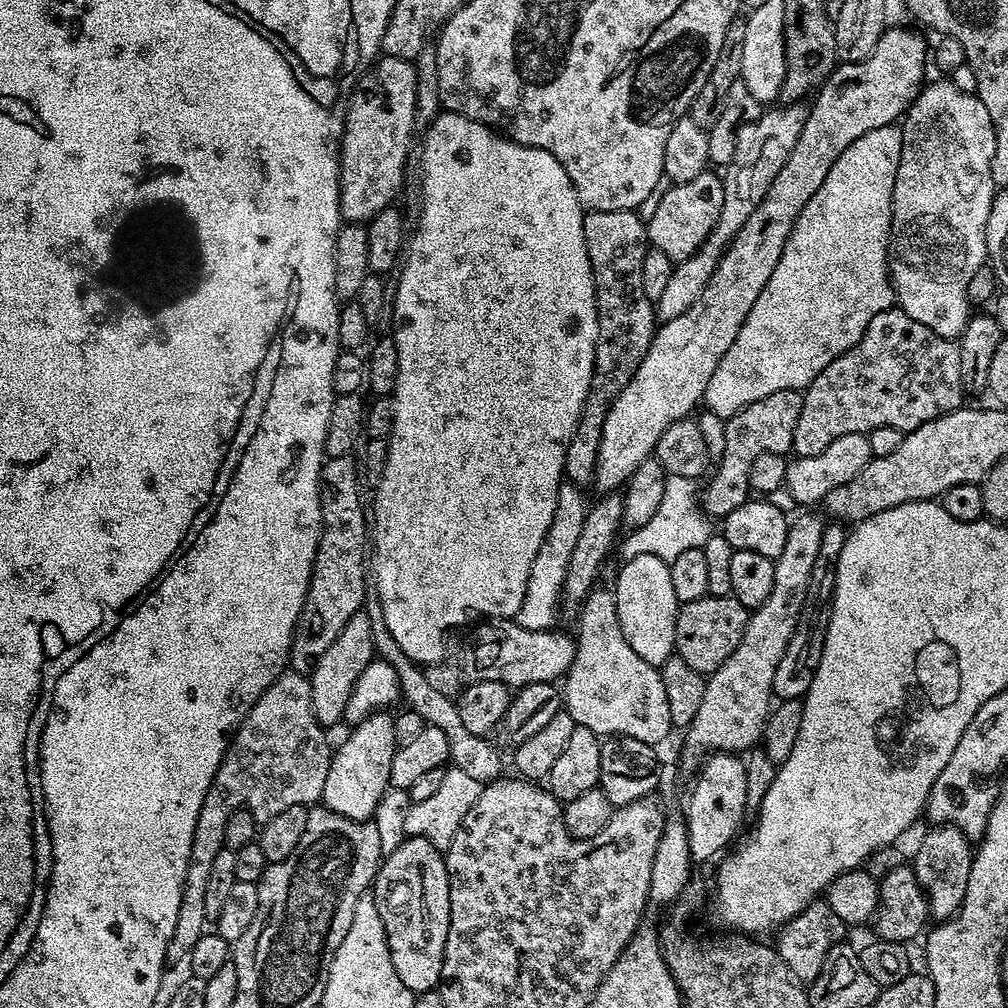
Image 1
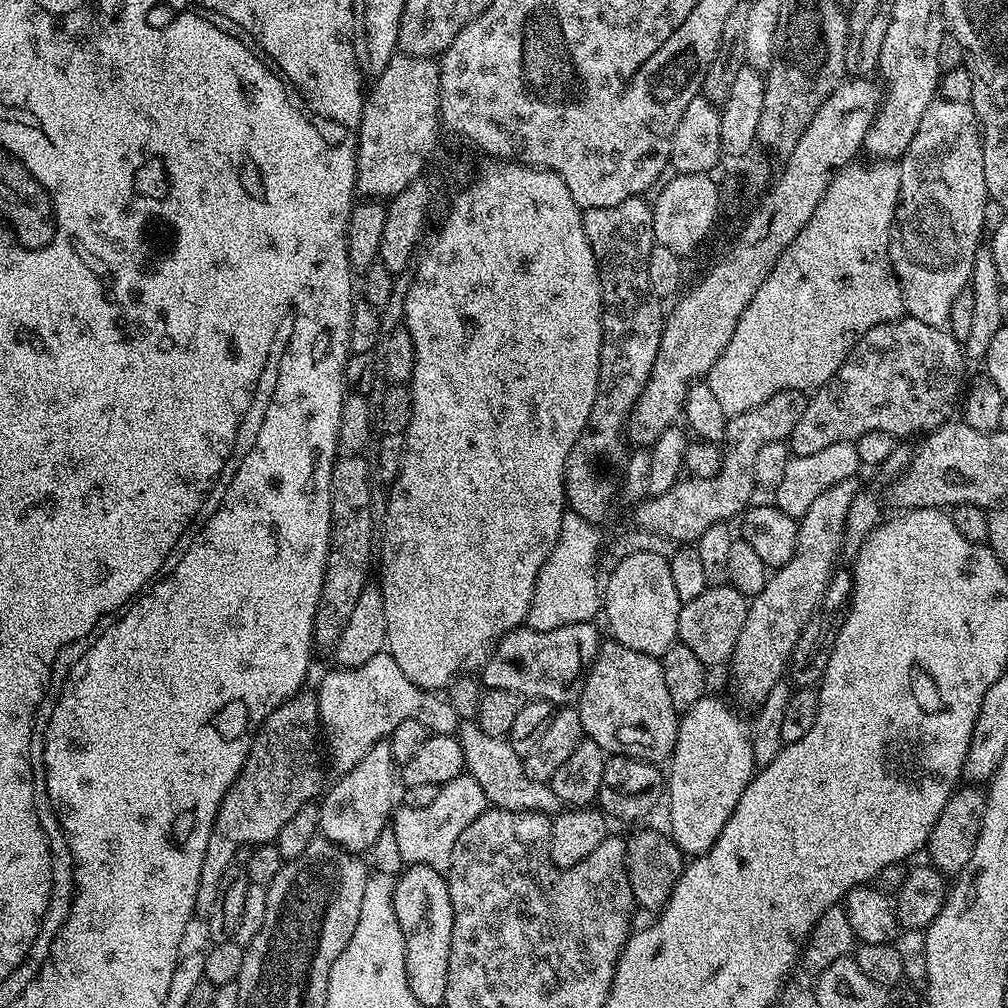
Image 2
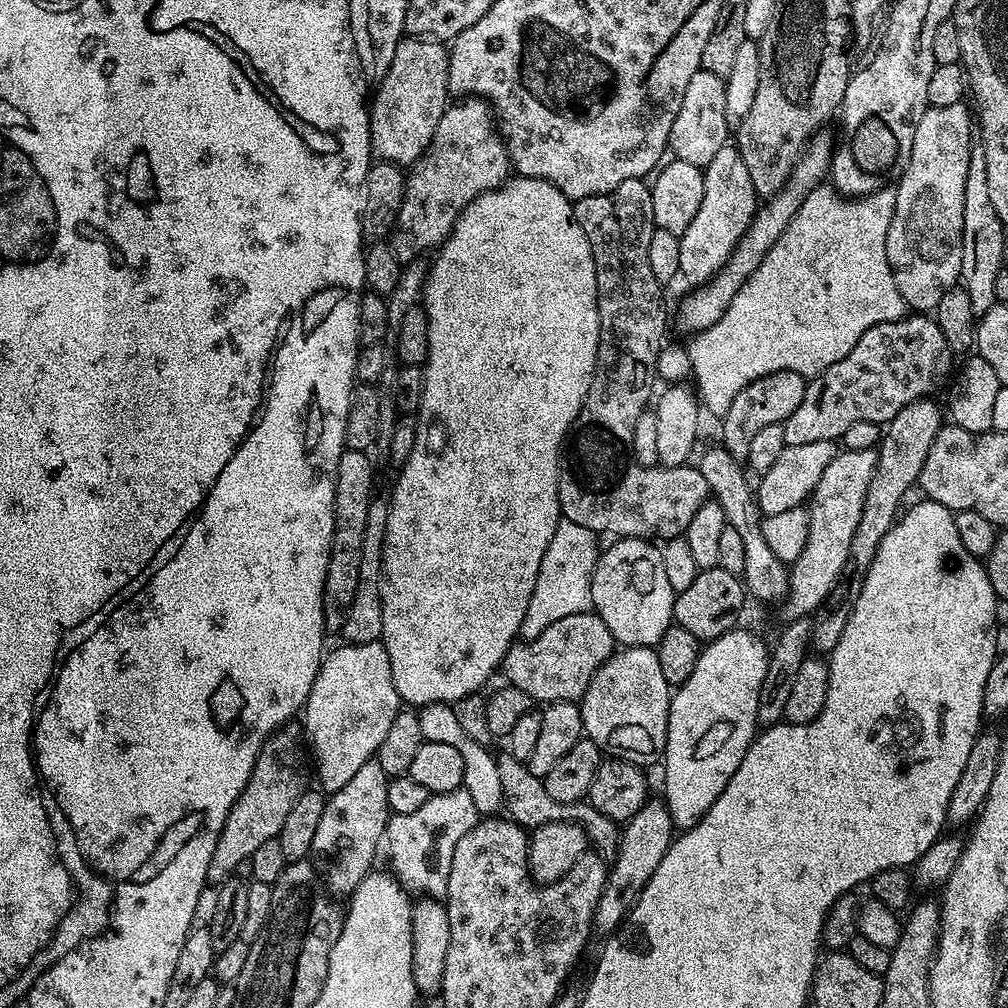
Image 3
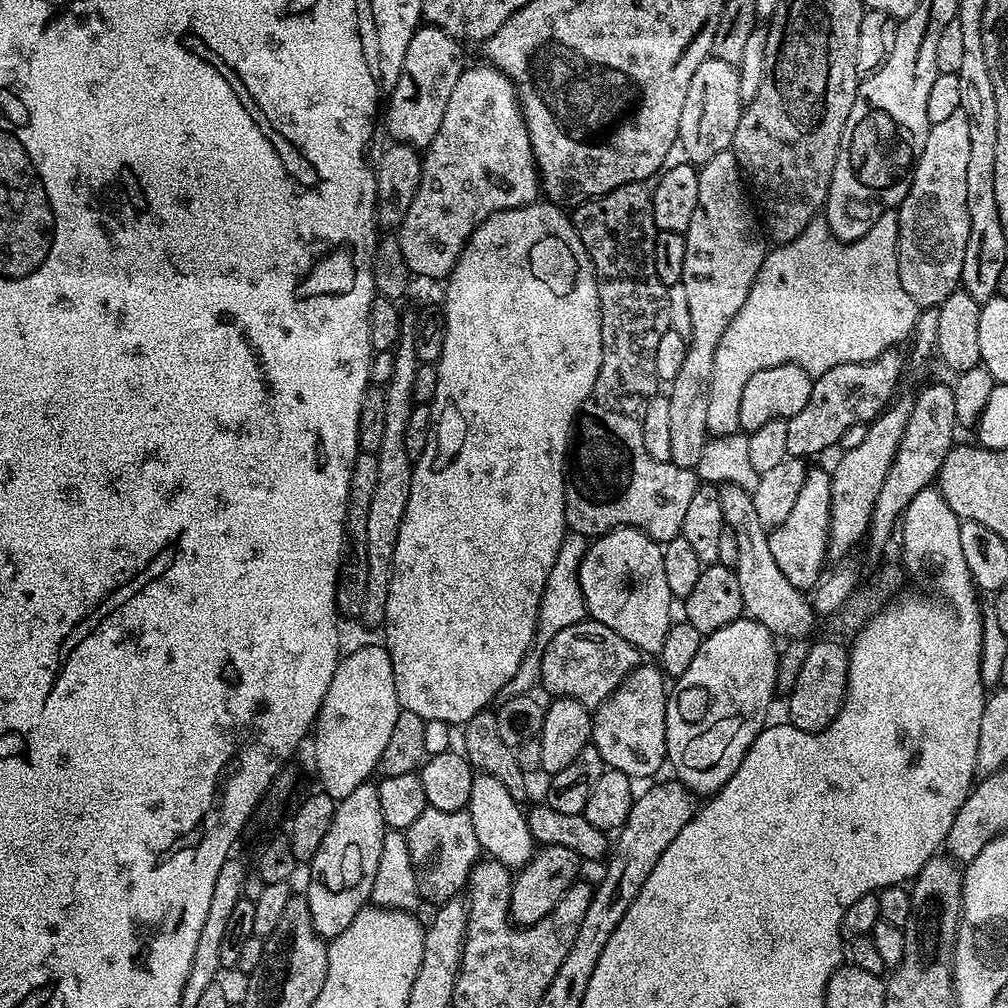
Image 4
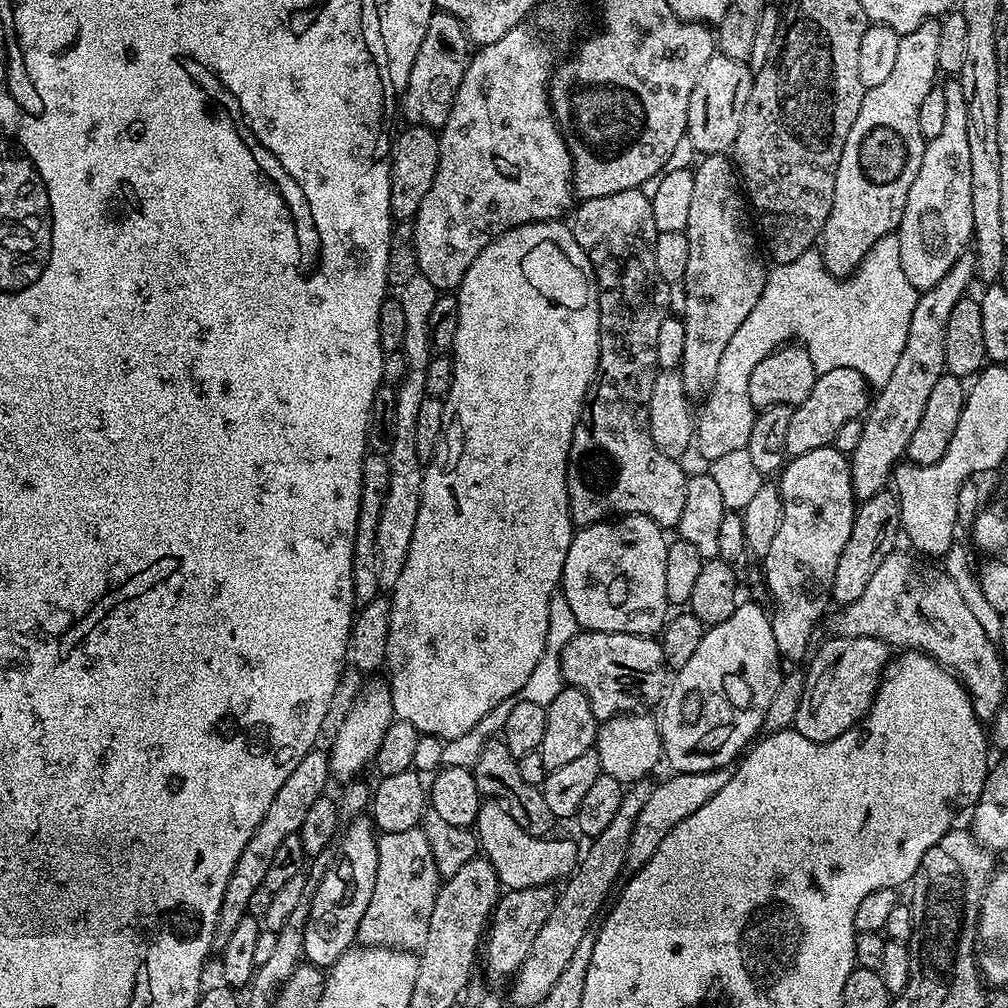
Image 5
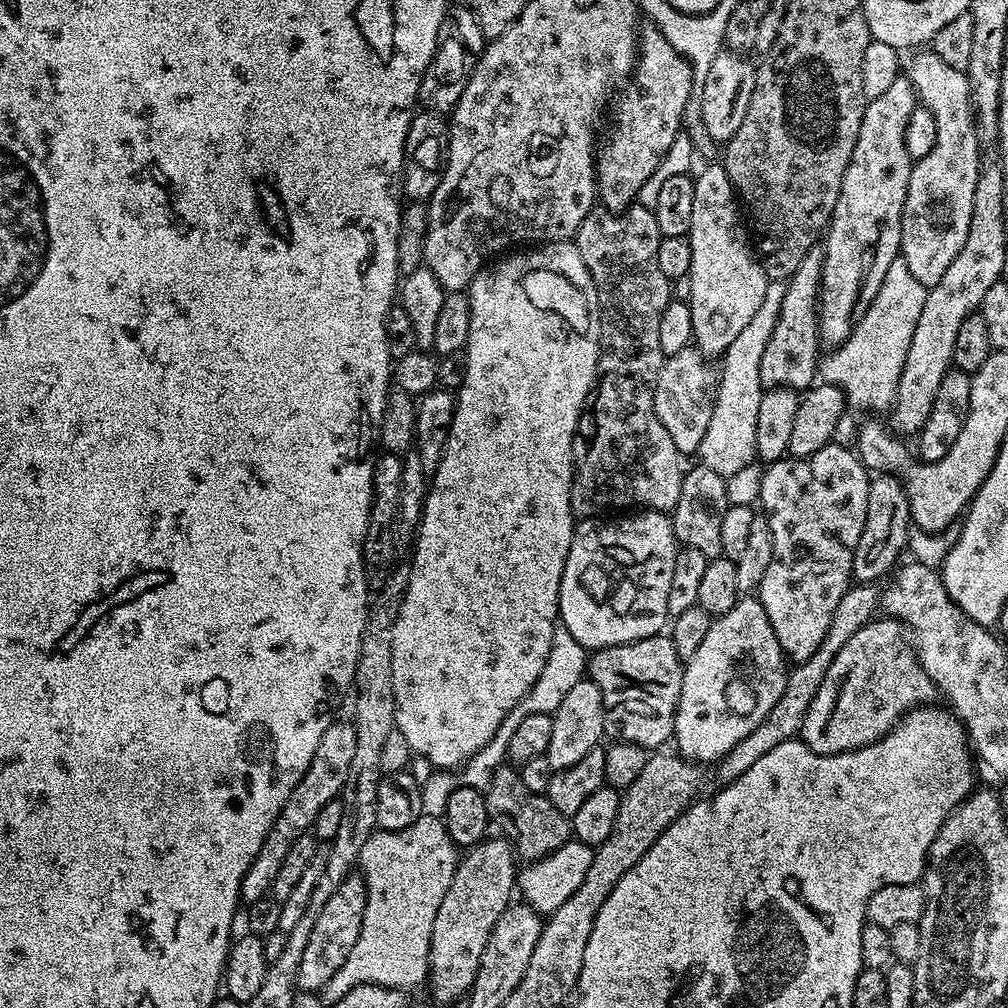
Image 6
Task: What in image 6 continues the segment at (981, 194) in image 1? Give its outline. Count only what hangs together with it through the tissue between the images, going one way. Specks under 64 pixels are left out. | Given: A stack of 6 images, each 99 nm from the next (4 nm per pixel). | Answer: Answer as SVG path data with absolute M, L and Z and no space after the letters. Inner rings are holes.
M930 50L917 51L913 56L916 57L909 68L907 65L906 76L912 81L919 103L934 114L938 138L934 150L912 165L910 186L902 210L900 256L906 266L910 266L910 274L929 289L942 279L942 274L946 274L950 262L958 258L958 250L962 250L966 234L970 234L974 186L982 167L982 146L976 137L976 118L967 75L942 62L942 58Z

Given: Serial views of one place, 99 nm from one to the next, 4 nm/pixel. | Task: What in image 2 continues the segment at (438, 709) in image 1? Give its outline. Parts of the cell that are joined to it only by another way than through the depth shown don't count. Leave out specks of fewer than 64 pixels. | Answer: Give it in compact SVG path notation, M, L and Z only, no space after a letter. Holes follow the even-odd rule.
M461 721L456 737L462 746L464 767L467 775L482 786L484 794L493 807L515 812L557 811L558 801L549 783L538 783L527 777L523 757L517 754L505 737L486 734L475 721Z

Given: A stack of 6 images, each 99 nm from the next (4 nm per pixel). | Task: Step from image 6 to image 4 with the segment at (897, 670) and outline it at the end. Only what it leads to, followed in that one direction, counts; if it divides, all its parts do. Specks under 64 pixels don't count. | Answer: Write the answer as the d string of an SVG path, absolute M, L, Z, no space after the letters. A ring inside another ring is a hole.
M820 640L813 643L806 654L806 662L802 670L798 670L798 678L794 682L791 692L787 693L788 720L797 732L821 732L840 712L844 704L844 695L848 689L848 654L849 649L844 648L836 640Z

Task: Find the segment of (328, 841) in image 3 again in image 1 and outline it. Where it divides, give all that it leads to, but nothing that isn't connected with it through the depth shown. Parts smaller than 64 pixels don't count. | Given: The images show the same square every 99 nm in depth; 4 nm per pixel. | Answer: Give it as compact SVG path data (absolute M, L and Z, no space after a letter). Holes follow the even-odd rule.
M379 710L359 720L352 728L353 732L345 738L331 753L329 773L326 774L325 790L322 797L323 807L334 810L351 820L372 820L375 817L376 807L384 796L384 791L390 788L390 762L394 762L397 750L396 735L394 734L394 719L388 712Z

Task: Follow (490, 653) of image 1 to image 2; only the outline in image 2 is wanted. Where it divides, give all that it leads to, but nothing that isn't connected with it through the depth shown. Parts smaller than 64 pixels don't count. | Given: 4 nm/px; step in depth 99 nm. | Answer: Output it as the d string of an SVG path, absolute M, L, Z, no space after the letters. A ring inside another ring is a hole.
M595 623L571 624L570 626L558 626L558 630L546 630L539 632L527 626L513 628L507 632L496 645L482 669L482 684L485 689L501 688L510 690L522 698L528 700L545 700L553 706L568 706L577 699L578 689L592 664L596 660L596 653L600 651L602 637L596 629Z

